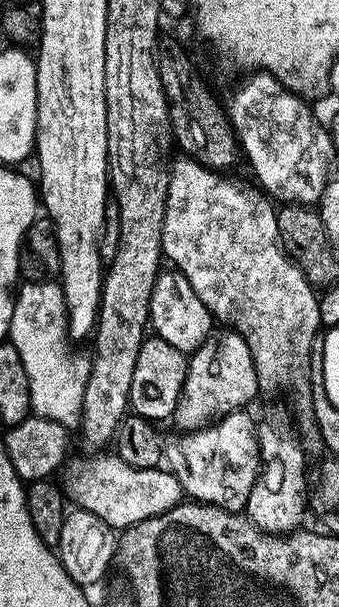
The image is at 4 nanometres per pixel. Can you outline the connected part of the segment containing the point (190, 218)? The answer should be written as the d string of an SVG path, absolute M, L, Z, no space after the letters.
M218 172L212 178L212 182L172 182L166 188L165 194L168 195L165 196L164 194L162 198L162 217L164 219L164 223L162 224L163 257L168 262L169 260L172 261L177 266L175 269L182 272L182 277L188 282L193 292L197 294L199 300L202 300L202 304L211 311L213 319L217 323L225 322L225 327L231 328L244 338L246 344L249 345L249 350L254 350L254 362L258 362L257 380L262 380L261 386L272 386L274 382L284 380L284 374L278 374L278 370L282 370L286 348L290 348L290 336L294 338L296 330L304 326L304 342L308 342L310 336L314 336L317 339L321 337L320 298L312 283L308 281L308 277L285 254L284 247L278 241L280 236L278 232L278 220L276 219L278 210L274 205L273 199L263 189L257 188L255 185L252 186L247 186L244 182L235 182L234 179L227 178L224 172Z

